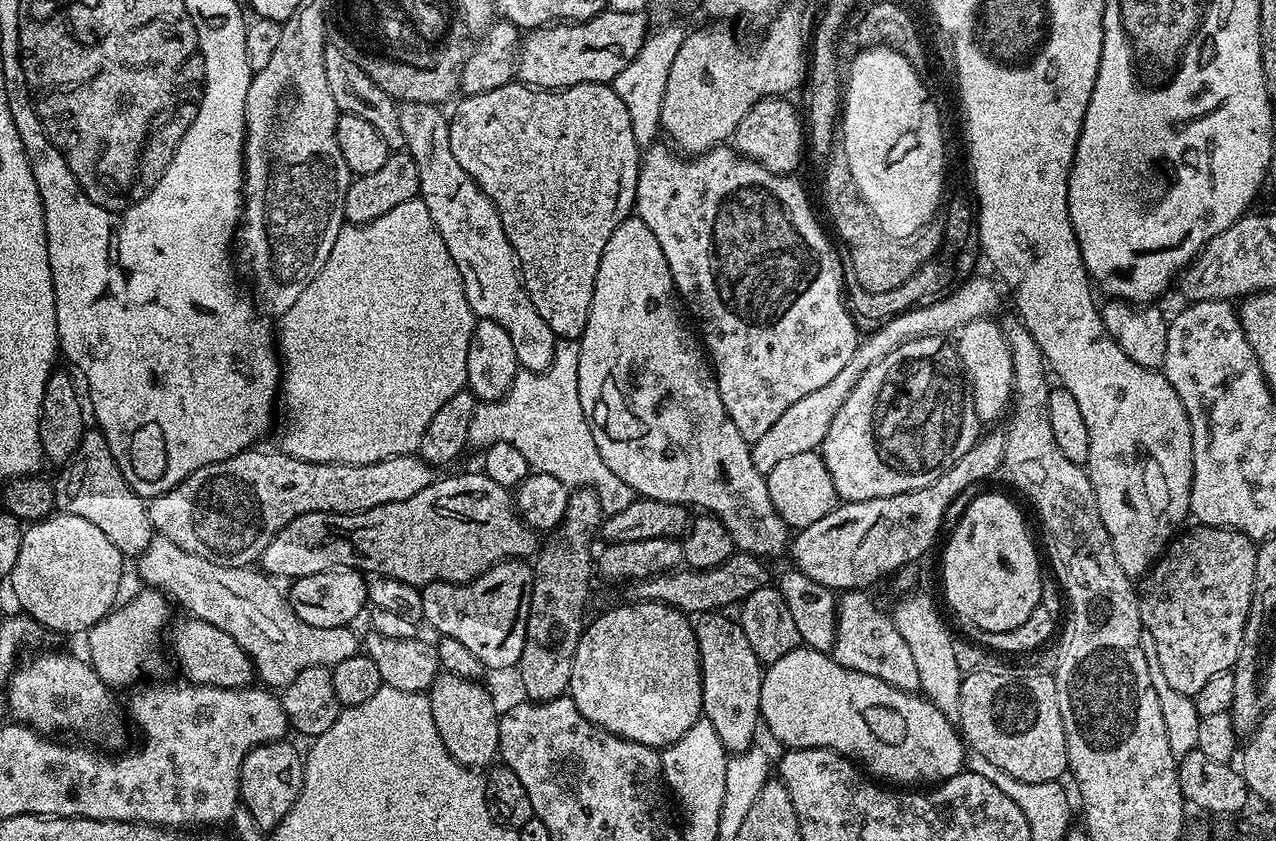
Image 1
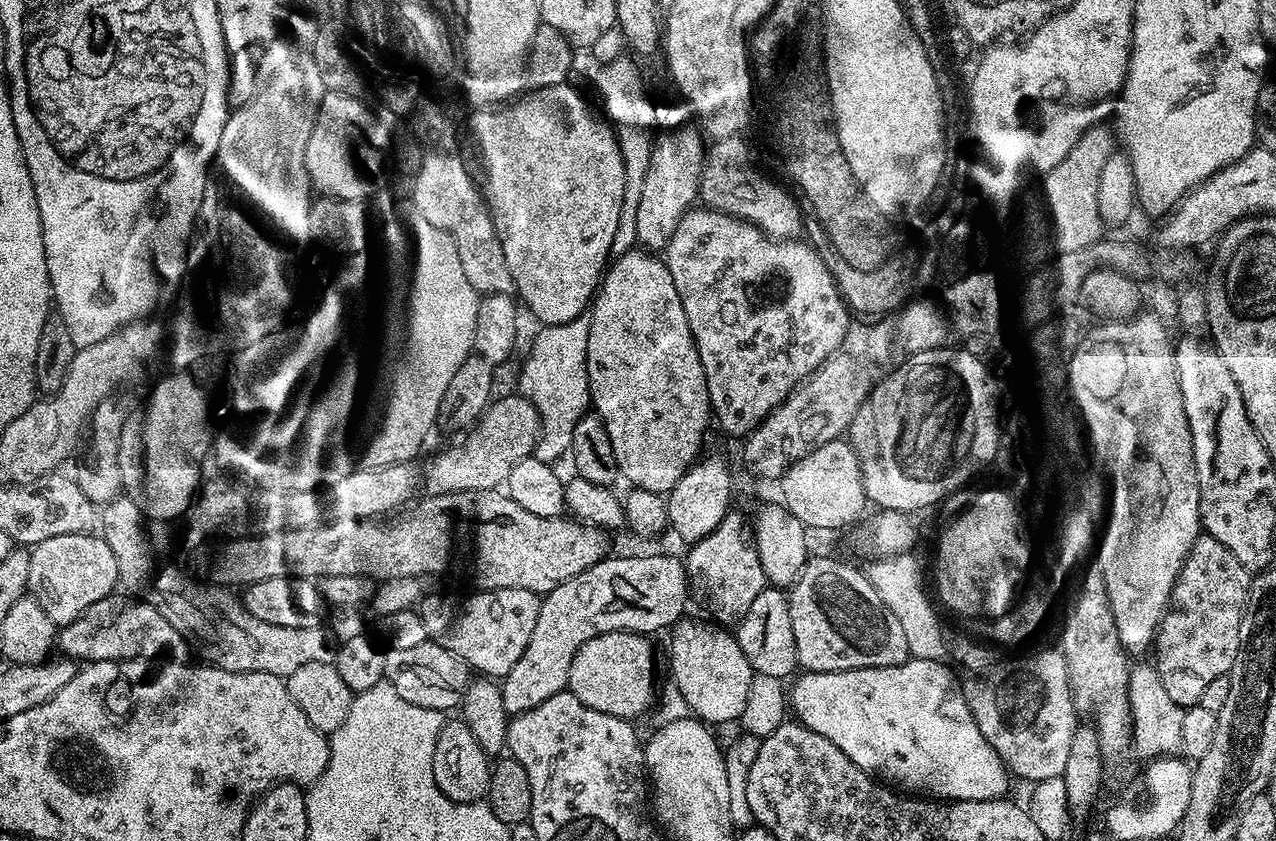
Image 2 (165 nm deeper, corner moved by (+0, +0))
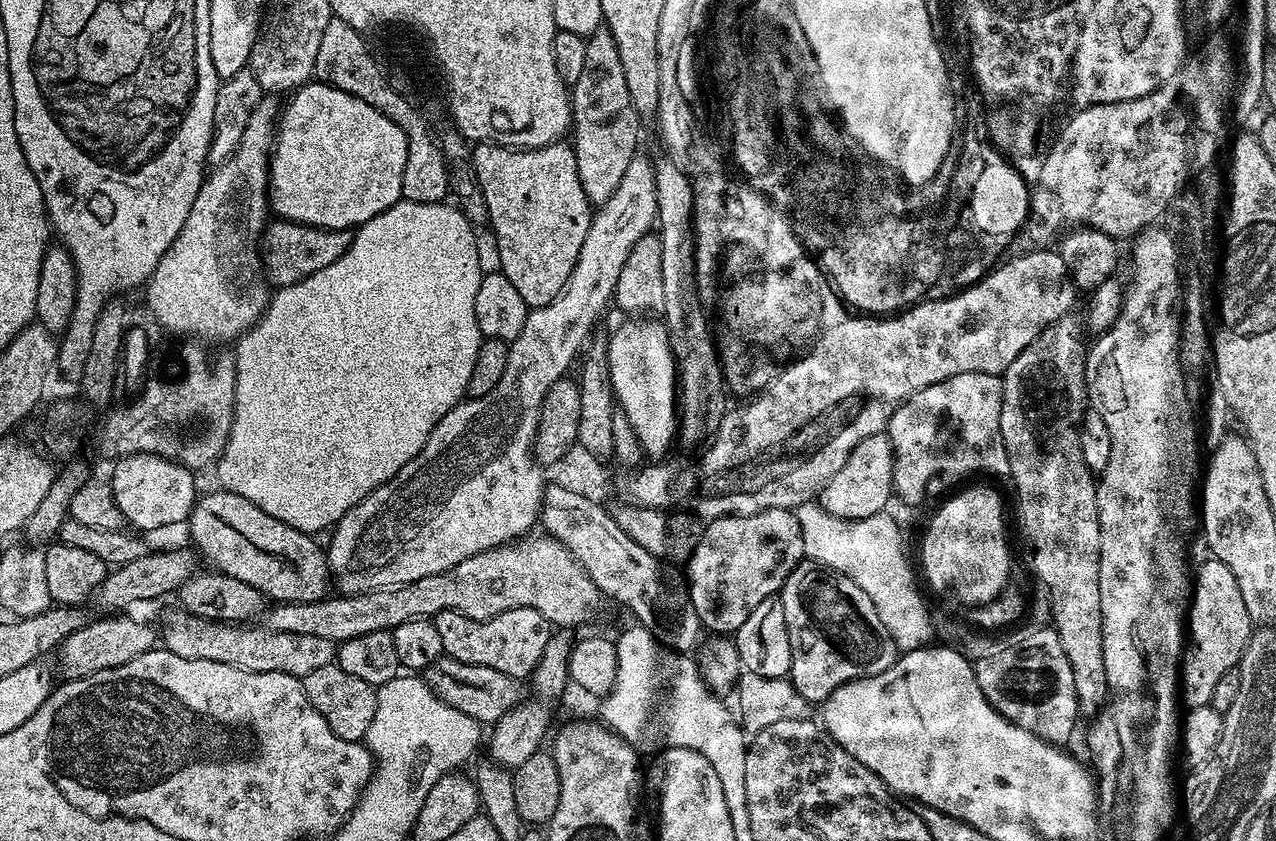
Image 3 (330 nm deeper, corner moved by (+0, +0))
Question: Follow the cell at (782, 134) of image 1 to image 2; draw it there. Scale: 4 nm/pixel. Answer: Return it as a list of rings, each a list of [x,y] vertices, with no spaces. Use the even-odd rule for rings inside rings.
[[[739,135],[722,137],[707,149],[699,199],[714,212],[725,212],[728,216],[749,220],[754,227],[775,239],[791,240],[799,237],[800,208],[795,198],[786,189],[779,188],[774,181],[767,180],[752,165],[752,152],[746,141]]]

